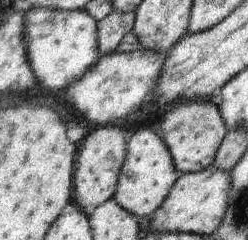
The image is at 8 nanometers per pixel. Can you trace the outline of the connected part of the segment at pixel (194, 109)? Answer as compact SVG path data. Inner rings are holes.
M215 98L179 101L174 109L163 117L160 136L173 158L177 171L186 174L203 171L212 165L216 151L227 132L228 129Z

